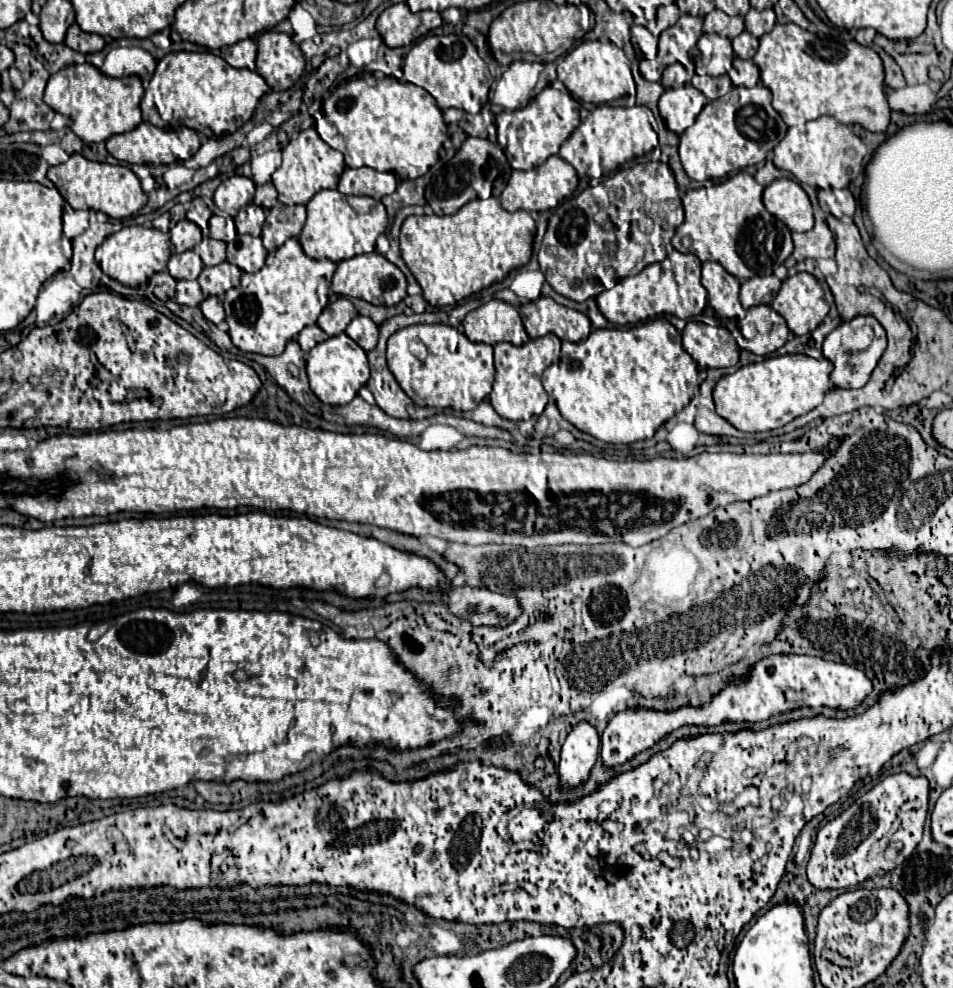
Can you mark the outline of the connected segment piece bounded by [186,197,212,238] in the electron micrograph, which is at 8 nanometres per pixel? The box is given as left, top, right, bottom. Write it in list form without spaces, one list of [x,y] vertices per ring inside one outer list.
[[[195,197],[186,212],[186,218],[199,226],[203,238],[208,237],[208,222],[212,212],[201,197]]]

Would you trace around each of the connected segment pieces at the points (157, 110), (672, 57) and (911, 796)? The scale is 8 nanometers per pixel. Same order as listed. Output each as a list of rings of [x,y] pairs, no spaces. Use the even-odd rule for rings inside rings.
[[[173,52],[159,60],[157,70],[151,76],[148,87],[141,100],[142,120],[159,128],[179,128],[187,126],[191,130],[203,132],[207,138],[221,138],[233,134],[247,120],[251,120],[259,98],[267,92],[265,80],[251,70],[233,68],[221,56],[211,52]]]
[[[683,14],[669,30],[661,32],[657,60],[664,66],[681,62],[693,74],[693,62],[689,58],[689,50],[699,42],[703,34],[701,26],[703,26],[703,18]]]
[[[909,774],[887,776],[867,794],[857,798],[841,816],[819,832],[807,864],[807,880],[817,890],[841,890],[857,886],[879,872],[891,872],[905,862],[921,840],[927,816],[929,782]]]

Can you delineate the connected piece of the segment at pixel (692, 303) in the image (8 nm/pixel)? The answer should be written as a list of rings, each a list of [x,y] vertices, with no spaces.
[[[673,250],[663,262],[643,268],[635,276],[621,278],[615,288],[597,296],[601,314],[613,324],[637,324],[659,314],[673,314],[677,318],[691,318],[703,312],[707,304],[707,290],[701,284],[701,260],[693,254],[681,254]]]

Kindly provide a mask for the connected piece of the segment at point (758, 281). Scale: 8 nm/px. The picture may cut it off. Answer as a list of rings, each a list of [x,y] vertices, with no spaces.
[[[775,275],[753,276],[741,284],[741,304],[743,308],[751,308],[757,304],[767,304],[769,298],[778,292],[781,280]]]

